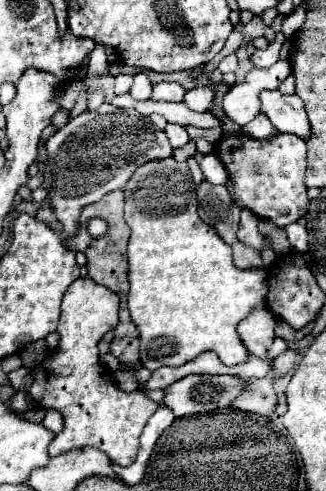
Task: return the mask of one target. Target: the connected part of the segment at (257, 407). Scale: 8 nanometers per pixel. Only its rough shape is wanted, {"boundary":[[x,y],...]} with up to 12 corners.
{"boundary":[[272,377],[248,381],[230,405],[270,417],[278,407]]}

